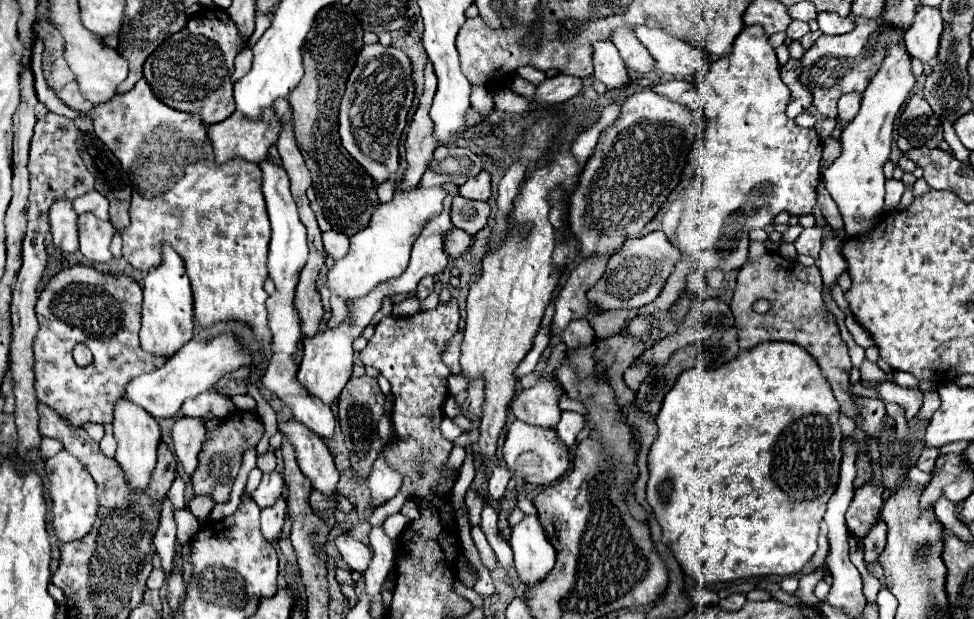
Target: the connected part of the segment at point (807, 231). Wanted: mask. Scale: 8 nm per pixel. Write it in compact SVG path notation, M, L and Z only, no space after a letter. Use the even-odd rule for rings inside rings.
M817 226L803 228L803 232L795 240L795 248L799 254L807 254L807 256L817 258L819 250L821 250L821 230Z

